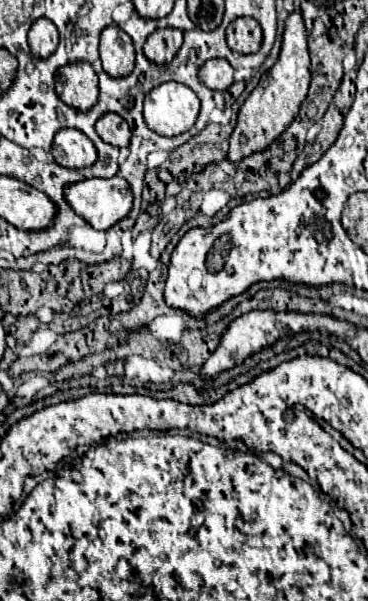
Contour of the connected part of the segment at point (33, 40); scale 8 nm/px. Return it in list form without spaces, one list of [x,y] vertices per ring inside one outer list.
[[[39,18],[29,30],[29,48],[35,58],[49,58],[59,44],[59,34],[53,22]]]

